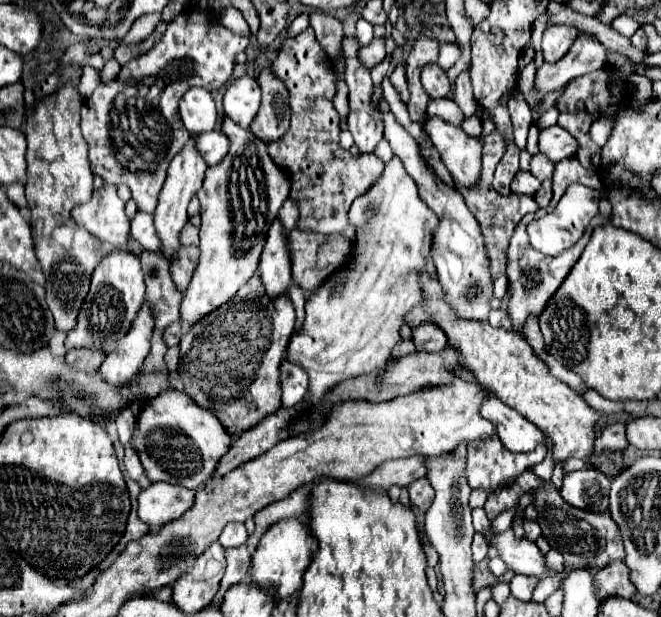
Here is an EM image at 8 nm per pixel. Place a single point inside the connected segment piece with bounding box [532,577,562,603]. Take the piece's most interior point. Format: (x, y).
(545, 588)

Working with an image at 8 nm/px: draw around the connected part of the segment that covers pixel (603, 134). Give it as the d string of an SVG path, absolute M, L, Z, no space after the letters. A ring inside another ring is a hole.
M600 117L600 119L592 125L592 131L590 131L592 141L594 141L596 145L604 147L606 141L608 141L608 137L610 137L610 131L612 131L612 117Z

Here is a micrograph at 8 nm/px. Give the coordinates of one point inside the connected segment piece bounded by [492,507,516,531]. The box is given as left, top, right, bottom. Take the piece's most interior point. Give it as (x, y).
(503, 522)

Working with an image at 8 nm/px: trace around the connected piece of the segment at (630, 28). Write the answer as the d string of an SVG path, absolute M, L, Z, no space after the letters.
M622 13L620 17L616 17L616 19L612 21L612 29L616 29L618 33L622 33L622 35L628 37L628 39L636 33L638 27L640 27L640 23L638 23L632 15L628 15L628 13Z

